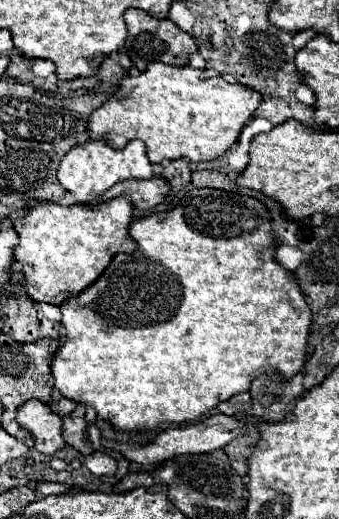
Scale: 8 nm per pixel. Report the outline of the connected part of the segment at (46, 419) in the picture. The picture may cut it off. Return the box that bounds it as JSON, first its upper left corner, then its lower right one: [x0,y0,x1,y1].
[17,400,65,456]

